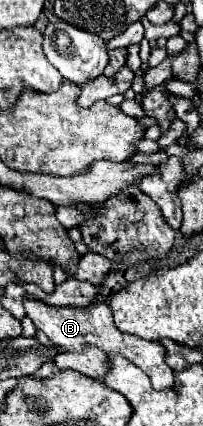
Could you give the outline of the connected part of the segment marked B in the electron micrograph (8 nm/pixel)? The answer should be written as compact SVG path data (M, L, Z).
M25 300L25 312L33 320L37 330L41 330L59 350L81 352L87 344L91 344L107 354L123 356L135 366L139 366L151 378L151 384L155 390L169 390L175 384L173 370L165 362L163 344L161 342L153 344L151 340L147 342L137 336L125 336L123 332L119 332L117 326L113 324L111 308L105 302L93 302L89 308L57 308L57 306L47 306L43 302L37 302L37 300Z

